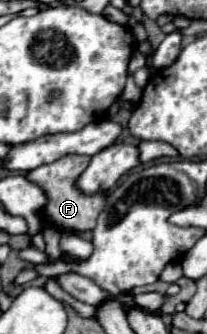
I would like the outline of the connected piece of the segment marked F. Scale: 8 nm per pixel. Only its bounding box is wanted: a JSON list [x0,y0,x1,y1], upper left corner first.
[26,156,106,232]

